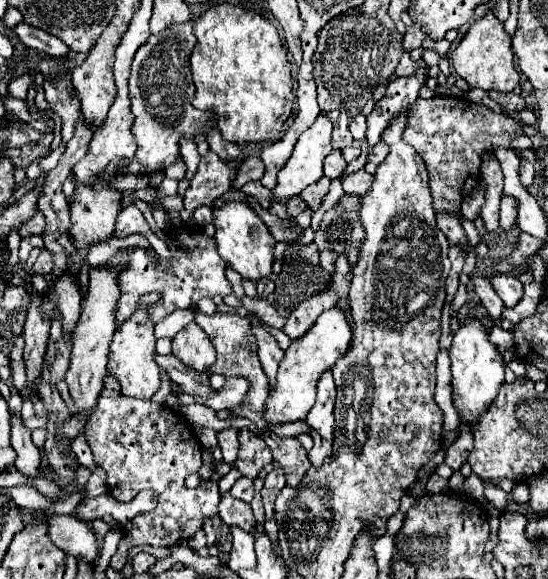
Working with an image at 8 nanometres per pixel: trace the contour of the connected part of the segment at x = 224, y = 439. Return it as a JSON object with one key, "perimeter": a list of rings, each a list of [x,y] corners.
{"perimeter":[[[228,427],[228,429],[218,431],[218,445],[222,449],[224,461],[234,467],[234,461],[236,461],[236,455],[238,455],[238,429]]]}

